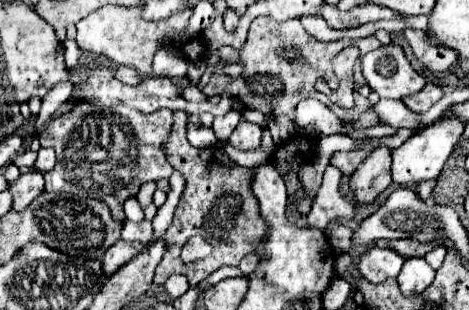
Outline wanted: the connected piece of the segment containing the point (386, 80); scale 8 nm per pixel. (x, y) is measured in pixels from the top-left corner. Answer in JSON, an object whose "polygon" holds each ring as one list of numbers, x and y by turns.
{"polygon":[[397,44,381,46,365,54,361,58,361,72,369,88,381,98,401,100,425,86,425,78,411,68,403,48]]}

